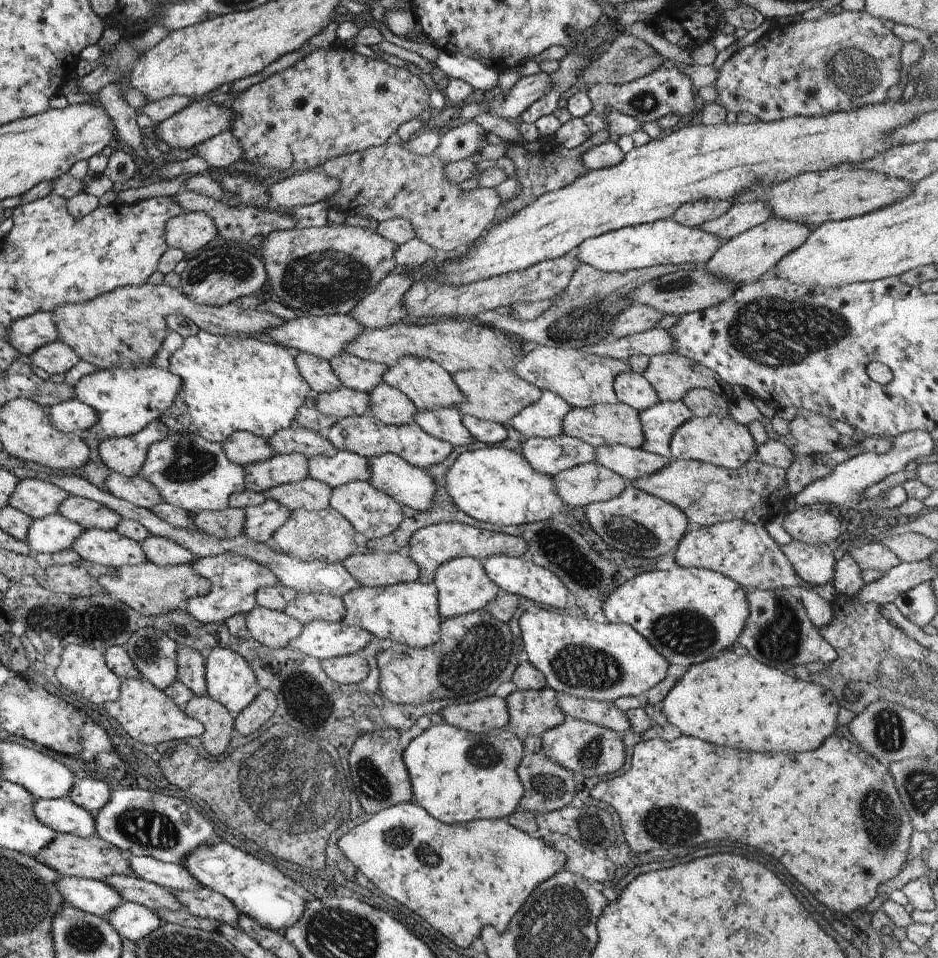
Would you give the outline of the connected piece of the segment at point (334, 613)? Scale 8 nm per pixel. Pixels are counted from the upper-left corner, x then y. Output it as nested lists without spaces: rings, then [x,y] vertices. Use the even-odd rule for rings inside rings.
[[[298,592],[294,602],[283,611],[305,625],[315,620],[342,622],[346,609],[341,597],[327,593]]]

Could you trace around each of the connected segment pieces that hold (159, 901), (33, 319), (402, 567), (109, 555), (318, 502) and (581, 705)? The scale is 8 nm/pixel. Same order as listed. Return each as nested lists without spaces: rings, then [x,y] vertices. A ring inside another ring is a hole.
[[[110,875],[105,883],[114,887],[124,901],[138,903],[150,910],[184,910],[181,902],[166,887],[158,886],[140,877],[130,875]]]
[[[46,311],[14,321],[7,339],[20,354],[26,354],[28,357],[41,346],[60,341],[54,315]]]
[[[360,552],[342,561],[343,567],[365,587],[385,587],[416,582],[420,567],[410,557],[399,553]]]
[[[85,529],[73,542],[75,550],[84,561],[103,567],[120,568],[148,561],[140,541],[122,536],[114,530]]]
[[[309,476],[297,483],[271,488],[264,492],[264,496],[266,499],[273,498],[292,512],[296,509],[319,511],[329,507],[332,491],[330,485]]]
[[[557,694],[558,706],[565,716],[588,721],[615,731],[621,735],[630,730],[631,722],[626,712],[620,711],[614,702],[583,699],[566,694]]]

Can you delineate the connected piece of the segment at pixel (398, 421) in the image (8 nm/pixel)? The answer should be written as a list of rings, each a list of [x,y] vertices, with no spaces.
[[[381,382],[370,393],[370,414],[386,425],[407,425],[414,422],[417,406],[398,388]]]

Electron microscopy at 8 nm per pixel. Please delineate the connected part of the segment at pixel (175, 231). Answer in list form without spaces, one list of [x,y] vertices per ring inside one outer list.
[[[200,211],[171,218],[165,226],[165,237],[169,247],[182,250],[186,257],[192,256],[200,248],[210,250],[225,243],[214,219]]]

